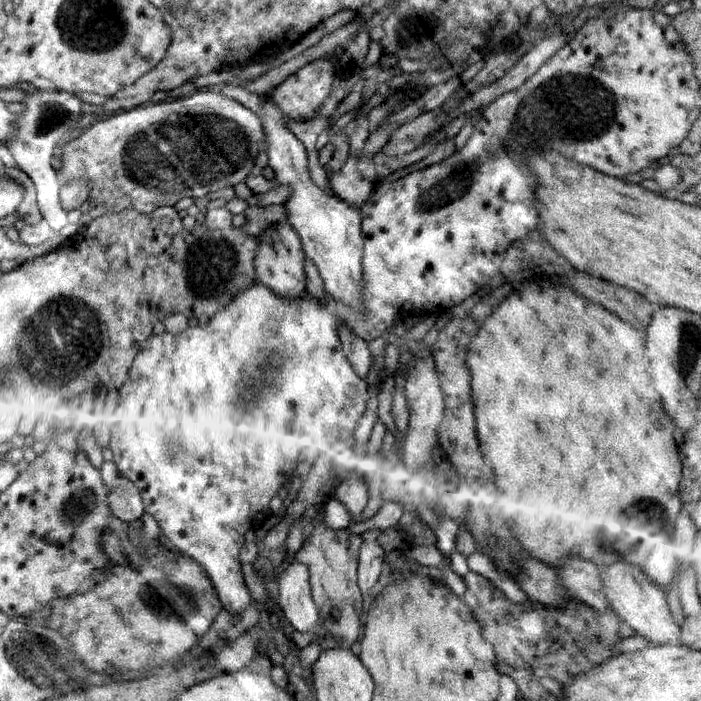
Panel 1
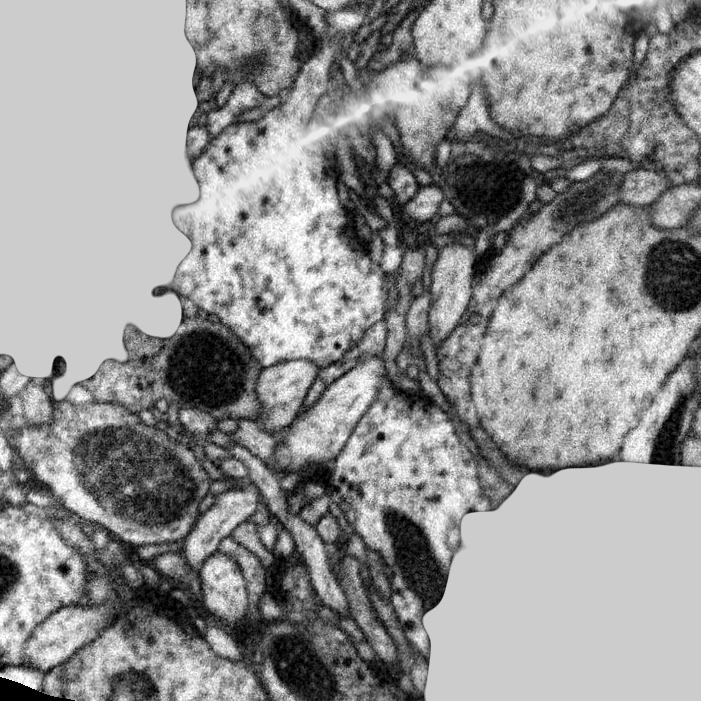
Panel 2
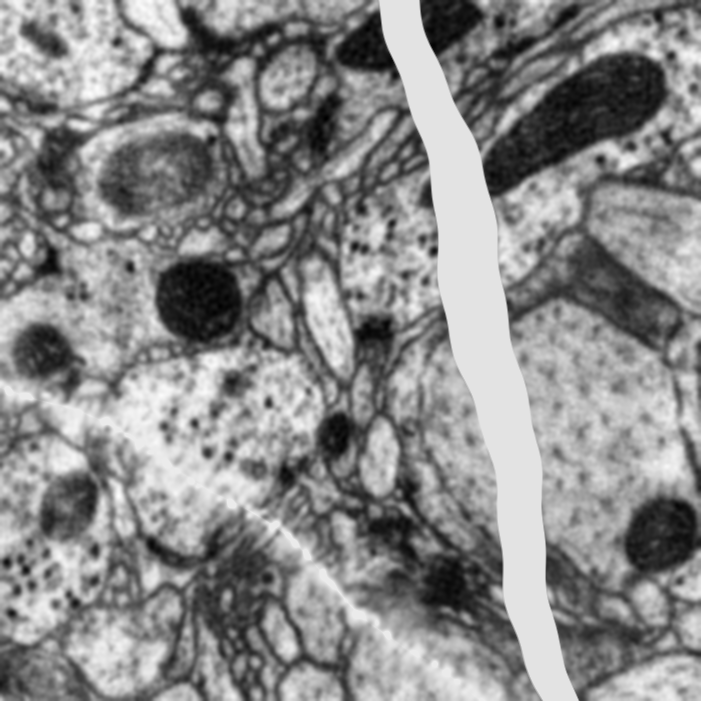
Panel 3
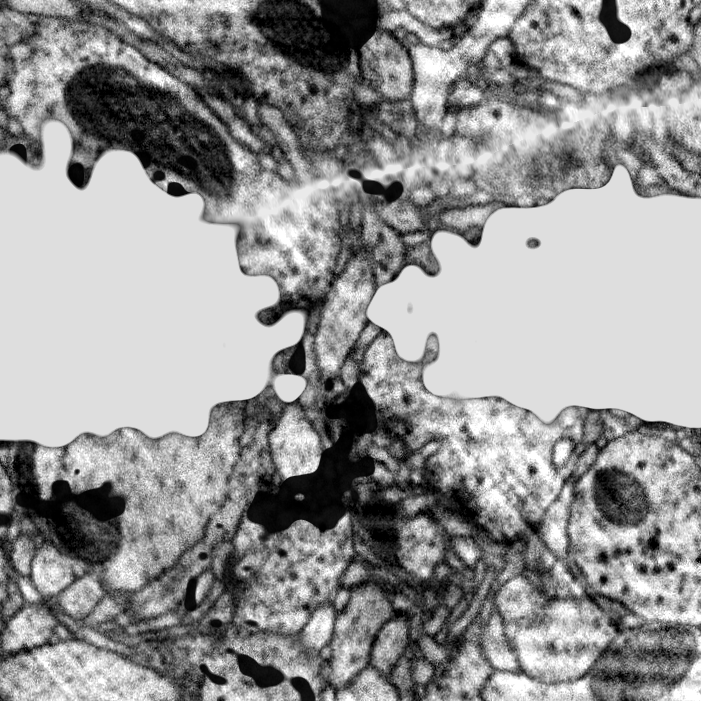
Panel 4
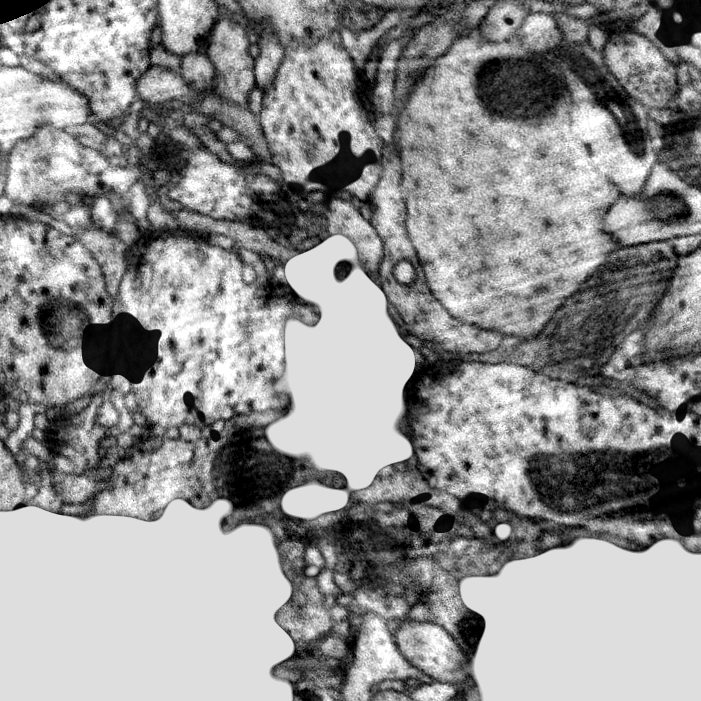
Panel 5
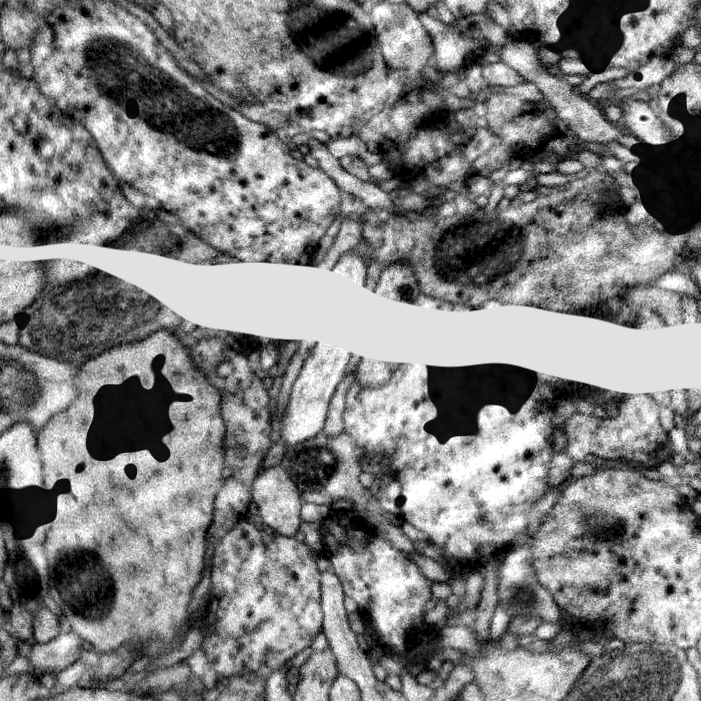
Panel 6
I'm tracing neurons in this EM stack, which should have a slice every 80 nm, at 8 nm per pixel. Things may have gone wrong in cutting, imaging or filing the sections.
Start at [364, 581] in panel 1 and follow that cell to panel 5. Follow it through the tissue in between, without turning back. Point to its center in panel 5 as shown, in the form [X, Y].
[265, 64]

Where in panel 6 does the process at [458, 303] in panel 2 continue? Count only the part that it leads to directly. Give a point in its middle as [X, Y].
[278, 496]

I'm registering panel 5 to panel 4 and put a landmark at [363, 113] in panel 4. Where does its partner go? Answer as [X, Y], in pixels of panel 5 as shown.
[428, 593]

